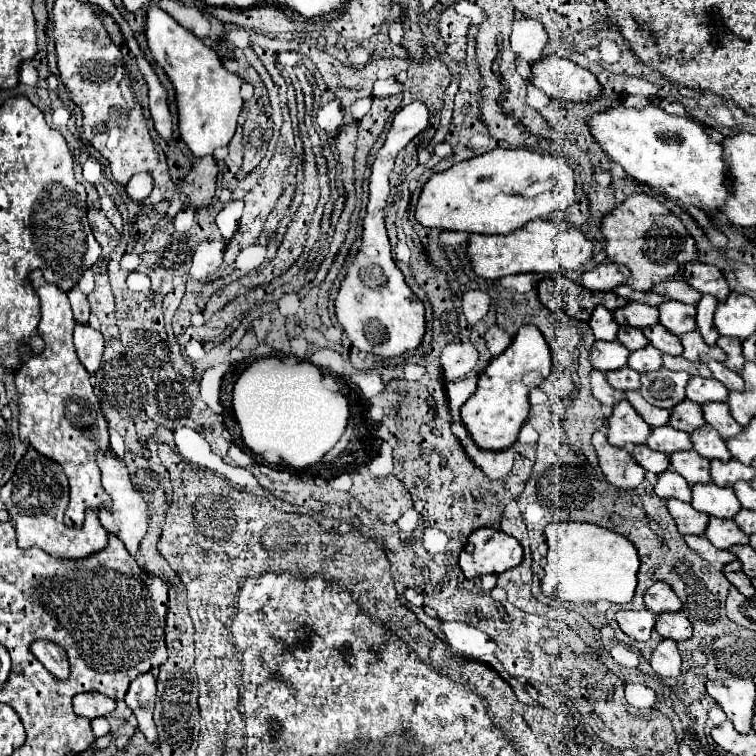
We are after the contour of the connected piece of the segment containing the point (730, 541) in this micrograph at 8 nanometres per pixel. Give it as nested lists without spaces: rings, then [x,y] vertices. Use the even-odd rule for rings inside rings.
[[[711,517],[705,537],[717,547],[717,549],[731,549],[733,545],[749,545],[749,537],[737,527],[733,519],[717,519]]]

